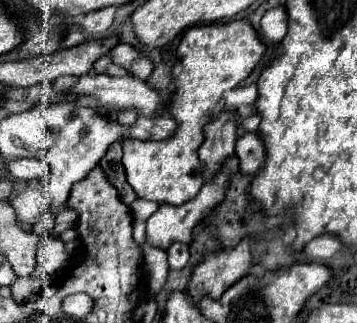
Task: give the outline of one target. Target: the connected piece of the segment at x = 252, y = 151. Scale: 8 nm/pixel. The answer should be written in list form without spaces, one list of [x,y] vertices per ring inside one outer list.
[[[244,133],[236,141],[236,155],[240,159],[240,173],[254,175],[262,165],[266,157],[266,149],[262,143],[262,137],[258,133]]]

